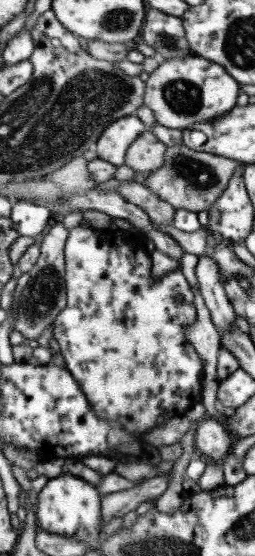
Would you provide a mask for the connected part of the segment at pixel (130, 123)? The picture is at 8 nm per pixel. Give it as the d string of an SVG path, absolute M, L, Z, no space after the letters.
M136 114L120 118L112 122L98 138L96 142L96 158L112 164L112 166L124 166L124 154L132 142L146 132L144 124L136 118Z

